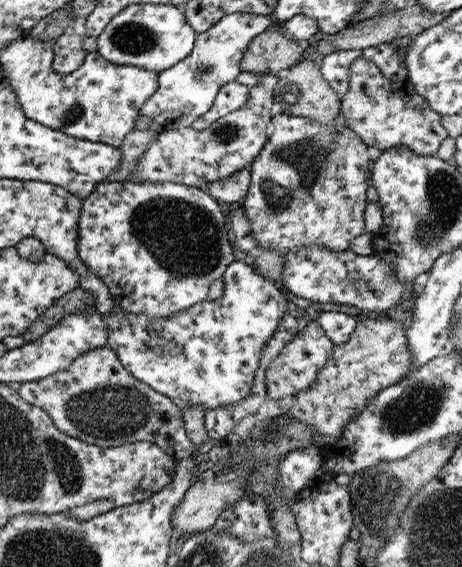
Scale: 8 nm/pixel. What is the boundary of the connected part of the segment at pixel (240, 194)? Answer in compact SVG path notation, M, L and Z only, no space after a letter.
M250 168L241 169L237 173L229 175L227 179L207 183L207 187L203 187L203 191L225 203L237 204L239 199L243 199L247 195L250 177Z

